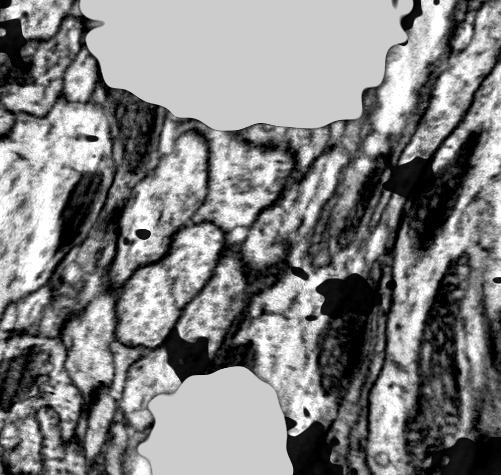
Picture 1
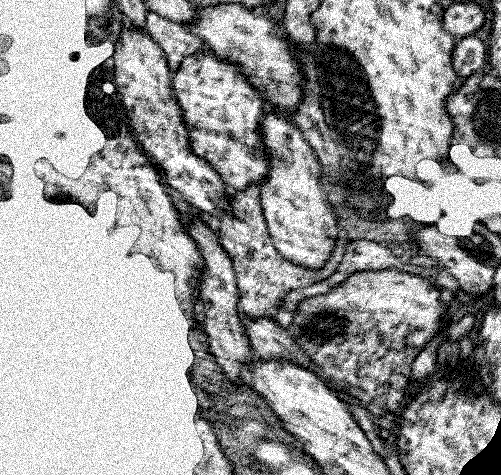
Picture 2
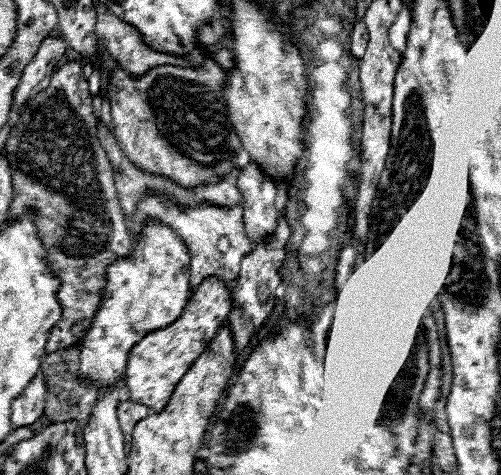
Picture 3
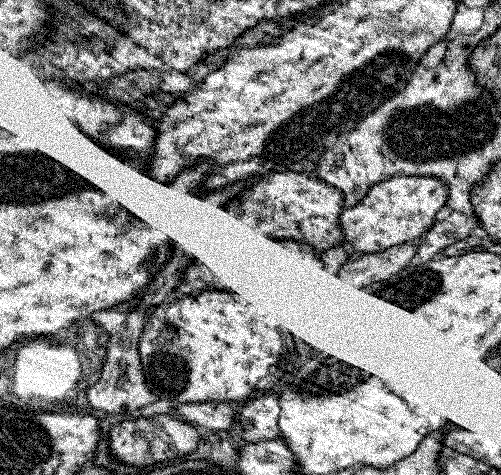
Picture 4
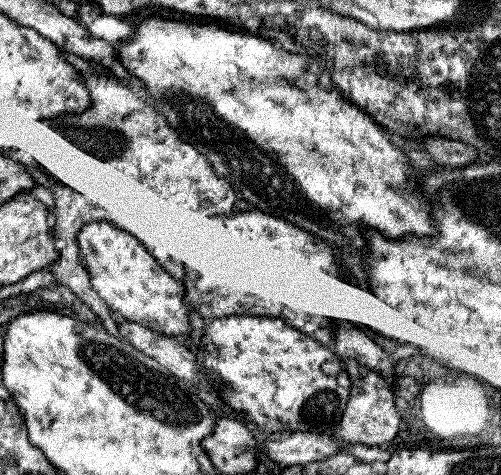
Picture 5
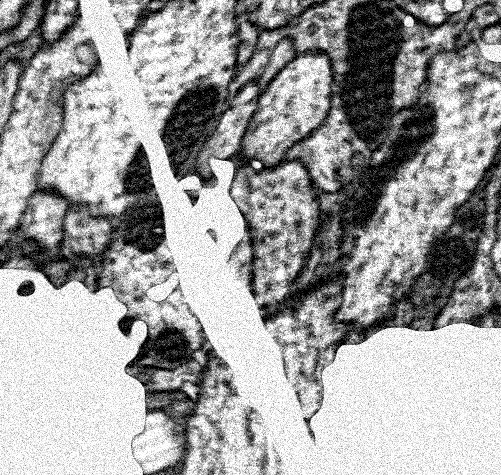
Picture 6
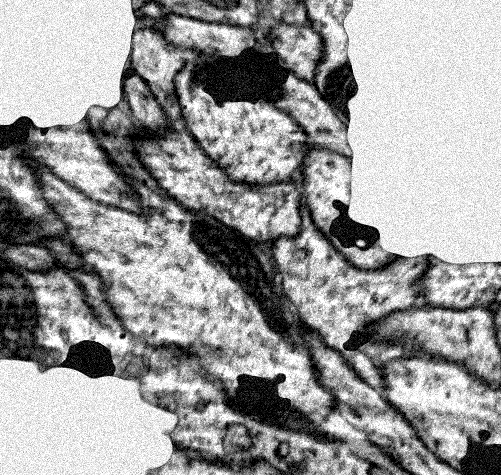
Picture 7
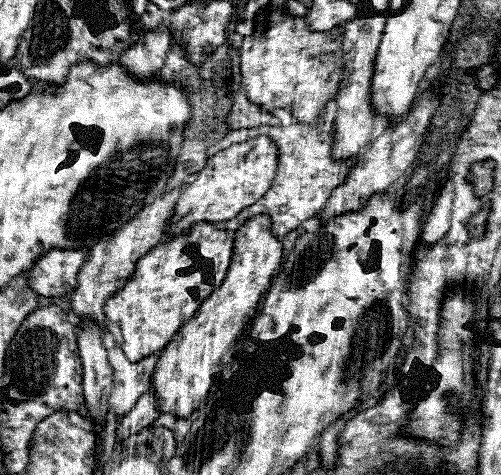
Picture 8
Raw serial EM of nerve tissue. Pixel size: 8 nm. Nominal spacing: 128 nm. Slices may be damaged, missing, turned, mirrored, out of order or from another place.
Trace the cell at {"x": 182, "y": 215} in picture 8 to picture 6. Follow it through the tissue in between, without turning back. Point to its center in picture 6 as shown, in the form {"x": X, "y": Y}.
{"x": 295, "y": 102}

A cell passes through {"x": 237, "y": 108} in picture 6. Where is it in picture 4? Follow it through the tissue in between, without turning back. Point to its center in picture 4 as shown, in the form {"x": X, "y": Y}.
{"x": 374, "y": 266}

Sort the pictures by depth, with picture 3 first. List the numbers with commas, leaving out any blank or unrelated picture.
3, 1, 2, 8, 7, 5, 4, 6

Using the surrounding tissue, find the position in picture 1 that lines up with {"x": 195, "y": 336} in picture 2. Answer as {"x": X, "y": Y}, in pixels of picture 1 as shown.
{"x": 359, "y": 167}

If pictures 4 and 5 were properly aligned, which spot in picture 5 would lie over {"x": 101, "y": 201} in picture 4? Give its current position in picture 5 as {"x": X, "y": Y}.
{"x": 415, "y": 220}

